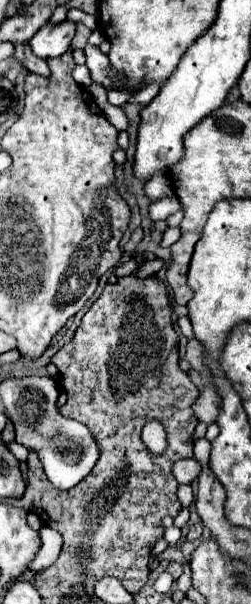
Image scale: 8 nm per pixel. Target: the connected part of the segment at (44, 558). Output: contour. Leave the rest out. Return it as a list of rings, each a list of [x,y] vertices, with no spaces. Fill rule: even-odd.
[[[42,526],[40,536],[42,536],[42,548],[30,564],[30,570],[36,570],[36,572],[52,566],[60,554],[60,548],[62,548],[62,536],[56,530]]]

